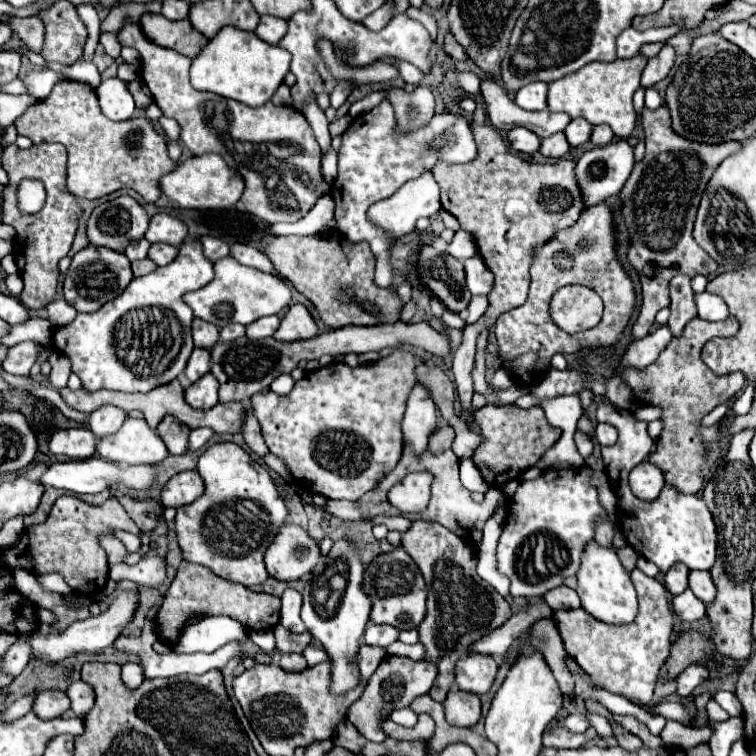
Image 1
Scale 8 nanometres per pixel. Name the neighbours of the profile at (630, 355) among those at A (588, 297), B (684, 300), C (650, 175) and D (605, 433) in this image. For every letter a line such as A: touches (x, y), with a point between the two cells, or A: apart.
A: apart
B: touches (669, 330)
C: touches (644, 335)
D: apart

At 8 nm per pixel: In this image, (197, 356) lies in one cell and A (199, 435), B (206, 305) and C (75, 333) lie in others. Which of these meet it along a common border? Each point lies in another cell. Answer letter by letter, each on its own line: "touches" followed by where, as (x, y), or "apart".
A: apart
B: apart
C: touches (188, 359)

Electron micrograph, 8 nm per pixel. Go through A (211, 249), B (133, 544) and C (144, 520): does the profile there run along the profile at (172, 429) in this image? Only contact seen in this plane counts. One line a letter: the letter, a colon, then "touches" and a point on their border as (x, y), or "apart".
A: apart
B: apart
C: apart

